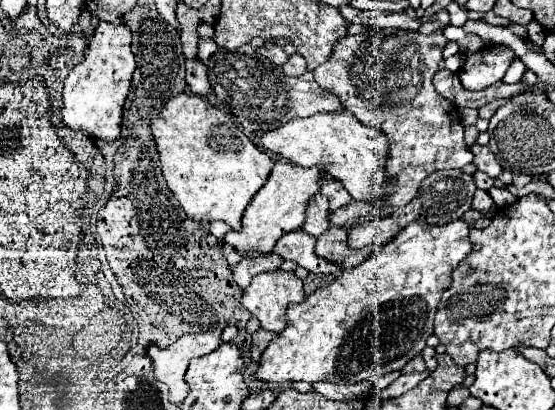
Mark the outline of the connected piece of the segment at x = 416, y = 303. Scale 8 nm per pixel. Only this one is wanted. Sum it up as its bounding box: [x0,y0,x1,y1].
[256,219,472,383]

